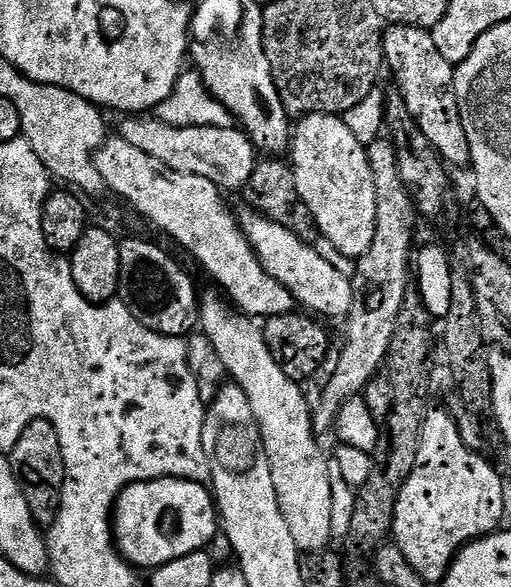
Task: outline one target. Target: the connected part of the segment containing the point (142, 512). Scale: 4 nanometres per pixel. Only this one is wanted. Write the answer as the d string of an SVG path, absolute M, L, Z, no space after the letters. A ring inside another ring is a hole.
M172 478L168 480L136 480L134 484L126 484L125 489L117 496L117 502L111 517L111 527L117 551L120 552L134 568L138 570L144 570L144 568L149 568L148 570L156 570L161 568L167 562L175 562L179 558L183 558L192 552L208 549L210 547L208 544L211 543L216 536L219 536L219 513L217 511L217 505L213 499L212 491L210 491L204 483L196 480L175 480Z

